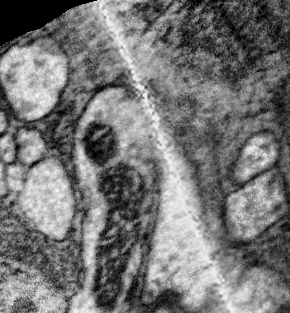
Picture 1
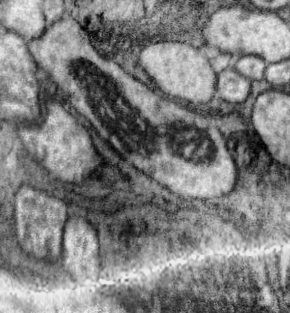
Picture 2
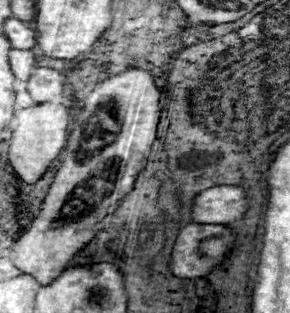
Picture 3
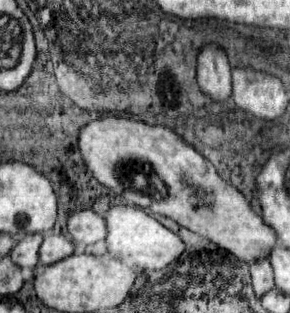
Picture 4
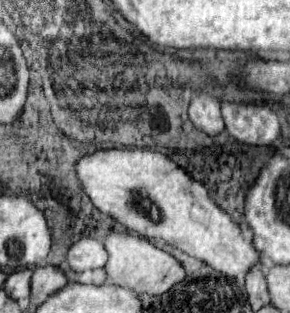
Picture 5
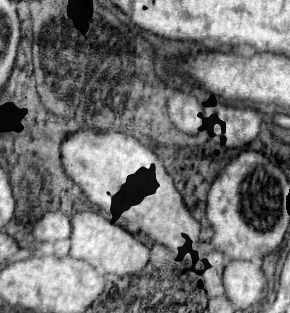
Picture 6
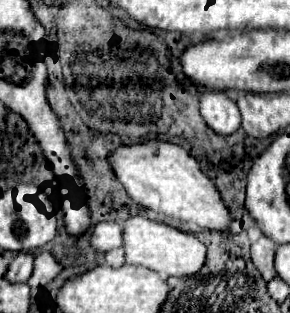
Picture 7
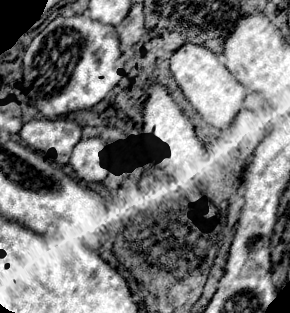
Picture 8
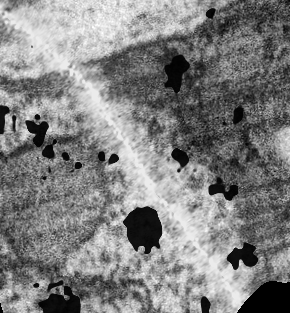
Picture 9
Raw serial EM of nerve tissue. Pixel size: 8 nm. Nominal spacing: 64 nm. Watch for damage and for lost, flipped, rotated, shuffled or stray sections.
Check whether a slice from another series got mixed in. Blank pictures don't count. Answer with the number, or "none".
9

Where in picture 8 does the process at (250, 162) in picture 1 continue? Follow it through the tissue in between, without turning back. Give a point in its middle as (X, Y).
(89, 158)

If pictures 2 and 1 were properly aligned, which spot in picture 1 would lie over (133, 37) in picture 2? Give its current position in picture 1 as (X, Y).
(50, 261)

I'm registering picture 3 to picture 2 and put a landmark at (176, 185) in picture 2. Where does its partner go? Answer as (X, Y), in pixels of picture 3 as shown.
(152, 119)

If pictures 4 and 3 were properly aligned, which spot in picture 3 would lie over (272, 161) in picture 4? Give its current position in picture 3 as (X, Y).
(122, 270)

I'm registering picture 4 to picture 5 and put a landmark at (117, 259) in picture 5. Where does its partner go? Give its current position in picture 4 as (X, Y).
(123, 233)

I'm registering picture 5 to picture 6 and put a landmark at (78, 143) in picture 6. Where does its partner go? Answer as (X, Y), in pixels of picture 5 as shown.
(104, 169)

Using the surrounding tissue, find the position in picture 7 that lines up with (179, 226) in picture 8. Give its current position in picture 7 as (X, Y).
(116, 102)

